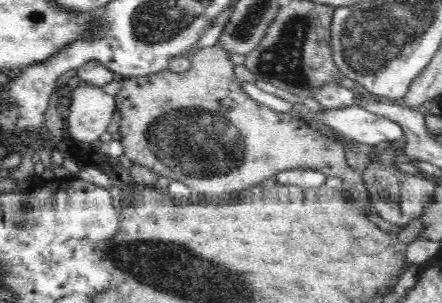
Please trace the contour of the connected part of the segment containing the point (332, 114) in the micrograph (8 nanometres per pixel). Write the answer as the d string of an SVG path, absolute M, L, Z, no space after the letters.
M362 107L324 108L323 112L317 112L316 115L322 123L340 131L342 136L370 146L381 142L391 143L405 136L398 123Z

